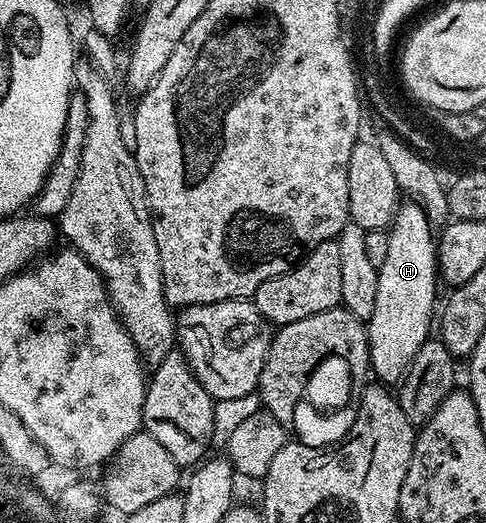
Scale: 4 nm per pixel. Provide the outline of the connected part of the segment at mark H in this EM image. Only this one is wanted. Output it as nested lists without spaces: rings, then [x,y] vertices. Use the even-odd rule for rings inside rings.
[[[417,202],[402,203],[397,209],[393,223],[387,231],[387,259],[383,266],[377,269],[378,290],[375,294],[375,310],[369,315],[367,331],[369,333],[369,367],[372,375],[380,383],[393,386],[409,371],[415,354],[419,354],[419,346],[430,339],[429,327],[435,324],[435,305],[437,300],[437,284],[439,273],[437,271],[437,242],[435,228],[430,223],[429,216]]]

